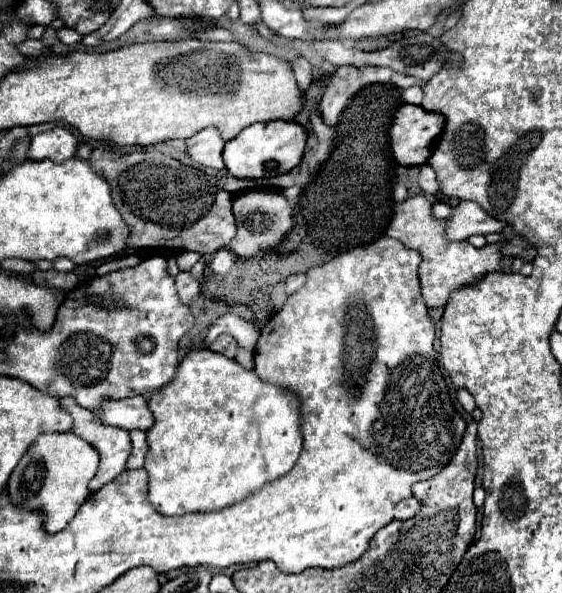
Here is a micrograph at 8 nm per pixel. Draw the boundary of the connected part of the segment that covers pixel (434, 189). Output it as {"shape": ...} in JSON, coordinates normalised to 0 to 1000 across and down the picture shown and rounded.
{"shape":[[[753,277],[749,280],[749,293],[746,293],[746,317],[763,327],[763,331],[774,331],[781,324],[781,307],[774,300],[774,290],[767,287],[767,280]]]}

